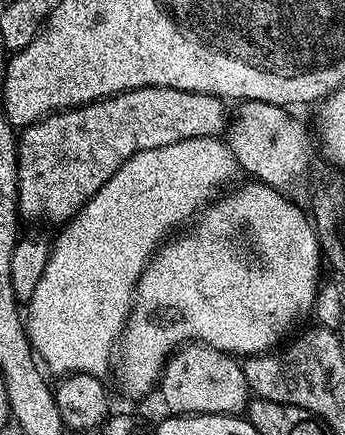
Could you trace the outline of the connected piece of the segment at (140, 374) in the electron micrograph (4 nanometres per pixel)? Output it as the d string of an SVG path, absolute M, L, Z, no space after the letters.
M258 182L245 183L249 184L243 185L242 188L234 187L232 190L229 190L234 190L234 192L226 191L224 194L218 195L216 200L200 209L196 219L180 235L173 238L178 238L178 240L170 239L168 242L160 245L157 251L153 253L149 265L143 270L141 280L137 283L133 310L129 313L128 320L125 321L123 343L120 345L119 355L115 360L115 376L117 372L117 380L121 383L121 388L127 395L145 396L152 388L154 391L155 385L160 381L161 371L169 363L169 357L186 342L200 342L206 344L208 348L214 348L220 352L228 352L237 358L260 356L263 352L276 349L278 347L277 340L282 339L281 341L284 341L286 339L284 336L288 334L289 327L296 320L303 319L305 315L308 317L312 313L317 290L323 280L323 275L321 276L323 245L319 239L316 227L311 223L306 211L304 214L297 205L292 204L288 200L290 197L286 193L278 192L276 188Z

